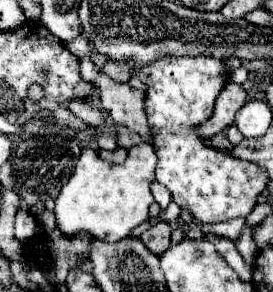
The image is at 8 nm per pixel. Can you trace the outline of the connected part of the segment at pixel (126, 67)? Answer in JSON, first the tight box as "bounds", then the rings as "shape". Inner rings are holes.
{"bounds":[103,60,133,82],"shape":[[[111,60],[103,66],[103,72],[107,76],[111,76],[113,80],[119,80],[119,82],[127,82],[131,78],[131,72],[133,72],[133,62],[117,62],[117,60]]]}

